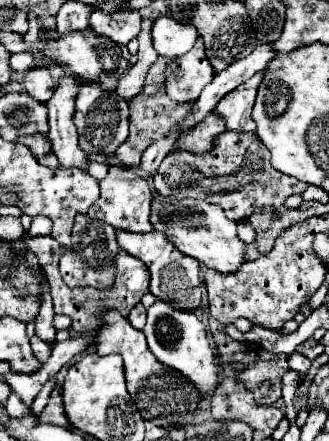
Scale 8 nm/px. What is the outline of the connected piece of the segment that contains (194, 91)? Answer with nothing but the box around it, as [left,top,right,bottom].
[165,37,213,103]

